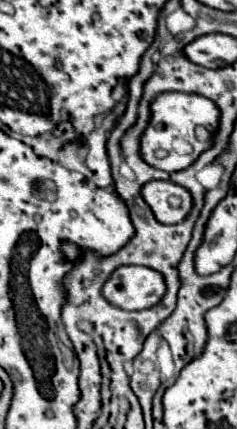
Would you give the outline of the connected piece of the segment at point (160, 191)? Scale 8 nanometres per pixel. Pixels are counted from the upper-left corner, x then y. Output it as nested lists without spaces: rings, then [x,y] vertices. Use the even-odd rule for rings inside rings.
[[[150,181],[142,187],[142,197],[164,225],[180,223],[188,217],[194,203],[190,191],[172,181]]]

